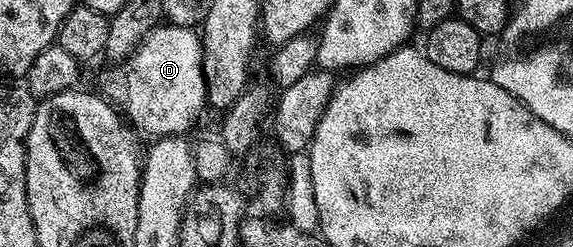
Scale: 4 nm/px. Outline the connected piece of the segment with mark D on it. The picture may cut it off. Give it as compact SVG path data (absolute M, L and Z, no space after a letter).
M173 25L154 27L142 38L134 54L125 60L124 66L126 71L118 65L115 71L106 75L107 81L114 83L109 98L115 104L122 103L125 118L149 137L182 135L201 117L202 110L207 110L202 41L195 28Z

